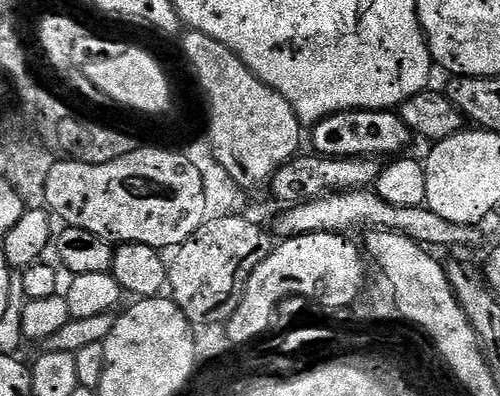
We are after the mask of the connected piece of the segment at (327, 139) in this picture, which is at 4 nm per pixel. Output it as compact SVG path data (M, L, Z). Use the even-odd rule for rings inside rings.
M355 110L354 112L336 112L312 125L313 148L318 156L331 158L397 158L409 143L415 140L413 131L403 122L396 111Z

